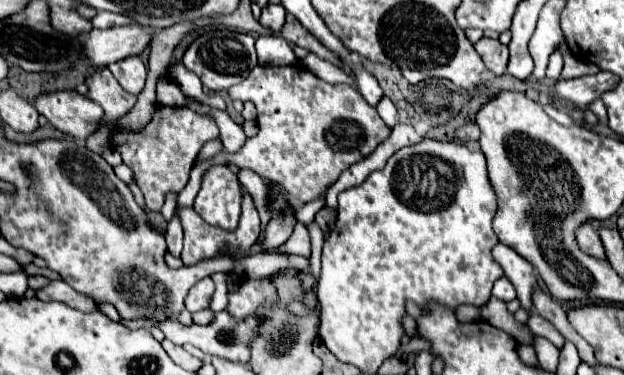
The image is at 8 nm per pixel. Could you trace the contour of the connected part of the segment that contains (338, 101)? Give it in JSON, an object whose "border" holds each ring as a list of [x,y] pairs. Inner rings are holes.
{"border":[[[256,66],[246,82],[228,90],[228,96],[256,106],[260,132],[234,154],[220,152],[212,160],[196,162],[186,188],[178,194],[178,206],[192,206],[204,172],[214,164],[250,168],[264,180],[280,184],[290,198],[306,204],[334,184],[346,168],[374,152],[390,134],[390,128],[368,102],[362,102],[362,94],[354,86],[322,82],[302,66]]]}

